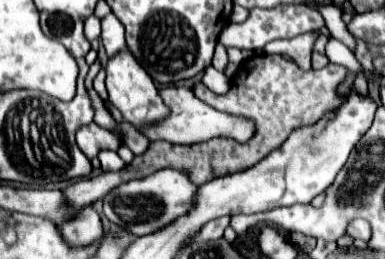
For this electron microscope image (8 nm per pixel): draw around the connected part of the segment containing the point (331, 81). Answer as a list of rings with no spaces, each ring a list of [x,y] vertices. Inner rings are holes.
[[[264,53],[252,55],[238,67],[234,77],[230,79],[228,93],[216,95],[200,81],[192,87],[196,97],[200,97],[214,109],[252,117],[256,121],[256,135],[250,141],[236,143],[232,139],[210,139],[210,141],[196,143],[196,145],[174,145],[168,141],[152,141],[150,147],[146,149],[146,153],[134,157],[132,163],[128,163],[124,169],[120,169],[116,173],[102,171],[96,177],[80,179],[78,183],[66,187],[64,195],[74,209],[82,209],[82,207],[94,203],[96,199],[104,197],[104,193],[108,193],[116,185],[120,185],[124,181],[146,177],[148,173],[156,173],[164,167],[172,167],[172,169],[186,173],[196,185],[202,185],[214,177],[244,171],[244,169],[256,165],[260,159],[264,159],[272,149],[280,147],[280,143],[284,143],[296,127],[312,125],[318,121],[318,117],[324,111],[336,109],[336,105],[340,105],[340,101],[342,101],[342,97],[336,95],[336,85],[346,77],[346,73],[348,71],[342,65],[334,65],[334,63],[328,63],[320,71],[314,71],[314,69],[302,71],[292,59],[286,59],[282,55],[264,55]]]

